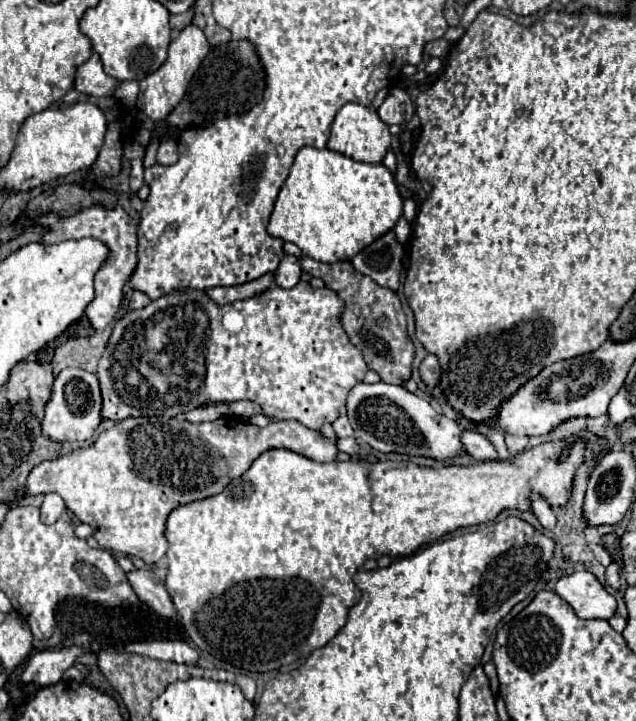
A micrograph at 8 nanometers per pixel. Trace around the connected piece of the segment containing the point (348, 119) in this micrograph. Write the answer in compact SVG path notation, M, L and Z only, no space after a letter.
M345 104L331 124L327 148L359 162L381 162L387 150L391 148L391 132L389 126L377 116L373 108L367 108L363 104Z

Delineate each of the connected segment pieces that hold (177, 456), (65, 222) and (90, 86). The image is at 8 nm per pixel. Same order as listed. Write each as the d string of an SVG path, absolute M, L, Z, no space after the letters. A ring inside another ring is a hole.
M225 416L201 424L191 424L185 418L127 418L117 422L115 428L99 434L91 446L35 466L27 478L23 496L47 492L59 494L65 500L65 506L81 522L93 528L93 538L101 548L113 554L141 558L147 564L157 564L167 552L167 516L177 506L219 494L231 480L247 472L255 458L271 448L287 448L315 462L331 462L339 452L337 440L329 440L321 432L307 428L297 420L271 420L265 428L259 428L237 416Z
M91 206L91 208L85 208L71 218L41 216L41 220L37 220L37 222L47 226L47 234L43 238L43 244L57 244L57 242L63 242L69 238L79 240L79 238L93 236L109 246L111 256L107 258L107 262L103 264L103 268L95 276L95 300L87 308L87 318L89 318L91 326L97 332L107 330L107 326L117 316L117 310L119 310L119 304L123 298L123 286L129 280L129 276L137 264L137 224L127 216L127 212L121 206L117 206L113 210L107 210L103 206Z
M93 52L91 58L77 68L75 88L83 94L97 96L97 98L111 96L117 86L119 86L119 82L103 72L103 64L101 64L101 58L97 56L97 52Z

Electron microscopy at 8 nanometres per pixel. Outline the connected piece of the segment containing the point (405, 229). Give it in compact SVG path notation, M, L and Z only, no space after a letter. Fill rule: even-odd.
M399 218L399 222L397 222L397 226L395 226L395 236L397 236L397 242L401 242L401 244L405 244L407 240L409 240L409 234L411 234L411 226L409 226L409 222L405 220L405 218Z

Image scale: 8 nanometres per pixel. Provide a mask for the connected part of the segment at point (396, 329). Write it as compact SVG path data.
M303 256L301 268L311 276L321 278L325 286L337 292L337 296L345 302L345 308L341 312L341 326L345 328L345 334L349 336L351 344L361 350L367 366L375 370L387 384L407 382L413 370L415 348L409 340L405 312L401 308L397 294L389 288L379 286L375 280L369 280L369 276L361 276L361 272L357 272L349 260L325 264L309 256Z

